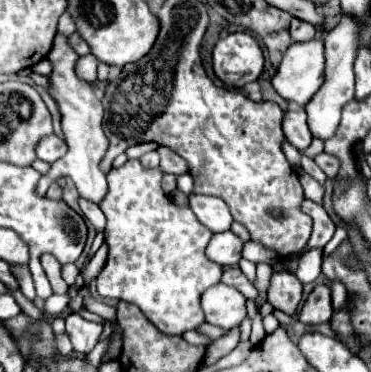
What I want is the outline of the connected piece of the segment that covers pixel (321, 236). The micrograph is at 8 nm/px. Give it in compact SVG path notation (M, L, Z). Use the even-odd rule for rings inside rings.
M303 200L301 210L305 210L305 212L311 216L313 227L309 244L305 244L304 249L292 256L293 261L290 261L290 267L293 273L296 272L298 267L297 260L302 254L311 250L311 248L323 248L323 246L331 240L331 236L333 236L333 232L335 232L335 224L333 224L333 220L329 218L329 214L325 212L325 208L323 208L321 204L317 204L317 202L313 202L313 200Z

